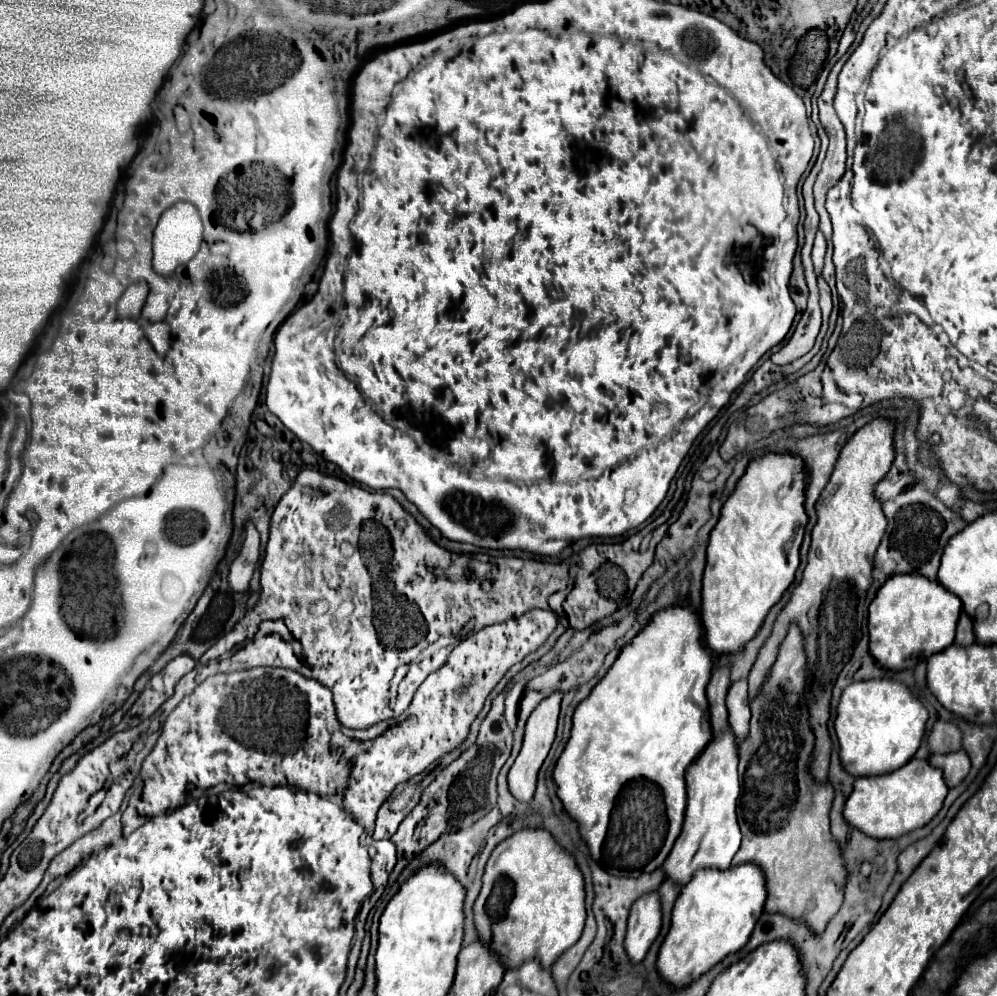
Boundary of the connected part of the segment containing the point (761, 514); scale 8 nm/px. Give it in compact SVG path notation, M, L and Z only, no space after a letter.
M770 452L750 460L744 476L736 484L736 490L724 502L722 516L710 534L708 562L702 580L702 622L706 628L706 642L714 652L734 652L748 642L760 630L768 610L792 584L794 572L800 564L798 552L804 538L804 528L808 524L808 514L804 508L806 486L808 466L800 456Z

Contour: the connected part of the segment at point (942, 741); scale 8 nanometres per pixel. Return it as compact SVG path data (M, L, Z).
M938 720L928 736L930 752L956 752L962 748L962 730L954 722Z

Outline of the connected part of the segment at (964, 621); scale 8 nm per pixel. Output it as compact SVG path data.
M962 612L962 614L960 614L960 620L958 620L958 630L956 630L956 644L960 644L960 646L970 646L972 642L976 642L972 618L970 618L966 612Z

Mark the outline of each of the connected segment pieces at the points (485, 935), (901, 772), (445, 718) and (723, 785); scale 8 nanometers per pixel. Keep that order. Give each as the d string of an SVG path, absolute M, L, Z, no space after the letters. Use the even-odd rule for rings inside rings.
M522 828L498 844L486 864L482 892L474 904L474 922L480 940L486 940L492 950L496 950L506 968L522 964L534 956L540 956L542 966L550 966L556 956L568 950L580 938L584 928L584 878L576 860L564 852L556 838L544 828Z
M912 758L894 772L856 778L854 792L844 806L844 818L868 836L898 838L926 826L940 812L946 794L948 786L944 784L940 768L932 766L928 760Z
M530 610L520 618L486 626L464 638L450 652L446 664L420 686L414 700L418 706L412 710L412 716L404 724L389 728L377 737L372 750L350 760L352 784L348 792L376 796L376 808L380 808L386 800L380 798L380 790L394 790L396 784L406 782L428 764L442 758L446 752L454 750L468 736L470 724L482 710L486 696L508 672L508 668L522 662L524 656L544 644L544 640L554 632L556 624L558 618L552 610Z
M730 726L712 740L704 752L694 760L686 772L688 786L688 806L684 816L682 832L664 862L666 878L686 884L698 868L728 868L734 854L740 848L740 828L736 818L736 804L740 796L740 776L738 776L738 742Z

